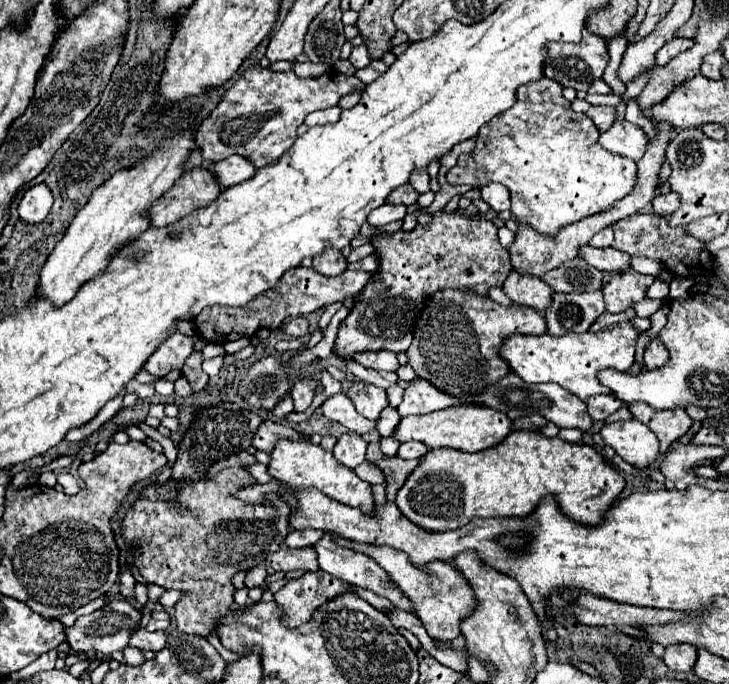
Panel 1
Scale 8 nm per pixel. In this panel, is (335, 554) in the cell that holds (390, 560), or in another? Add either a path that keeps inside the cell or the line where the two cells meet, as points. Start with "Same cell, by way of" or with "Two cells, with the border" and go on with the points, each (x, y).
Two cells, with the border (333, 536), (334, 541), (337, 541), (340, 545), (348, 546), (348, 549), (353, 549), (372, 557), (390, 576), (390, 579), (408, 596)

